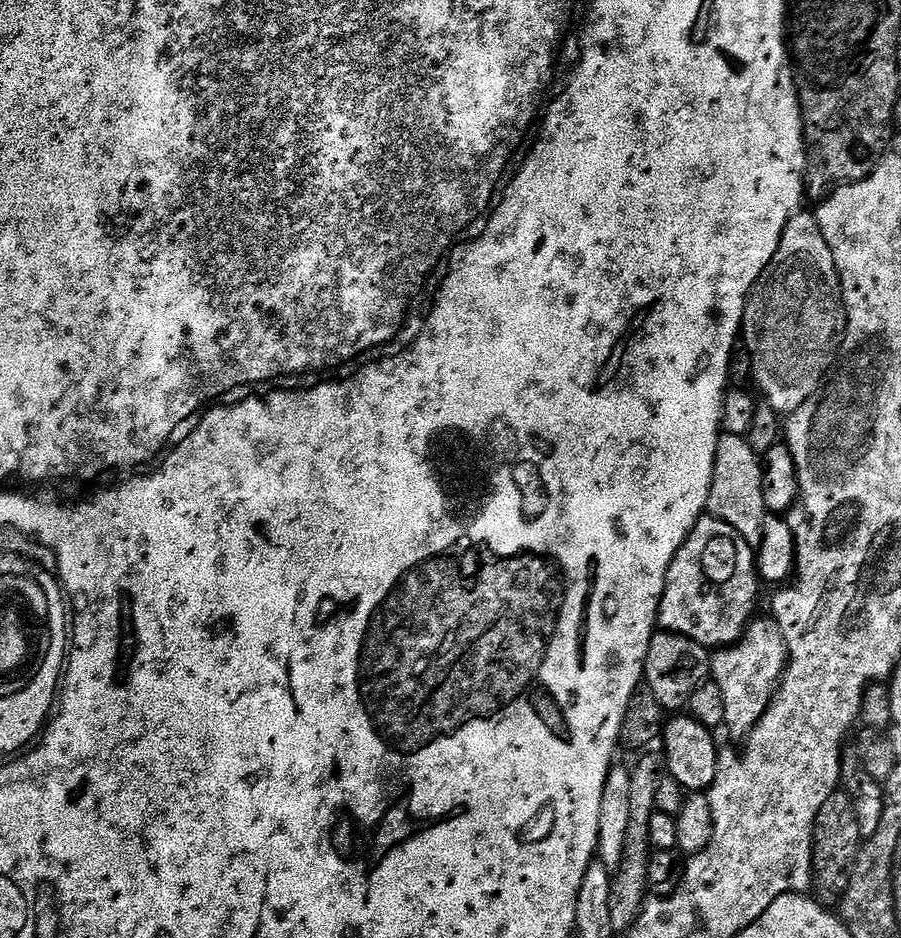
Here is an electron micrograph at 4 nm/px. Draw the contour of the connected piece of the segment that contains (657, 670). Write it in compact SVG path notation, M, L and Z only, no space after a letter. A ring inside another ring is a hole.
M660 630L653 636L644 663L643 683L646 688L648 684L647 691L659 702L661 709L668 711L669 708L672 714L687 709L694 692L704 685L711 674L712 661L709 649L703 648L690 638L679 636L673 632Z

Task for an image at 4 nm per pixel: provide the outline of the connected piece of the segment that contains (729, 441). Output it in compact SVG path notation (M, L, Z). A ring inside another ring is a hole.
M721 435L720 445L716 448L714 478L710 486L707 511L716 519L726 522L749 546L759 549L764 533L764 464L761 457L749 446L742 436Z

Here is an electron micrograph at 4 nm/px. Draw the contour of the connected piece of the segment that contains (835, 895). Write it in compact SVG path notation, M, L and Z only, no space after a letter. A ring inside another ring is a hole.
M837 790L830 794L830 798L826 798L820 815L816 817L816 835L812 846L814 896L825 906L839 905L848 890L850 865L854 860L853 850L859 849L862 844L860 820L855 812L855 802L843 790Z

